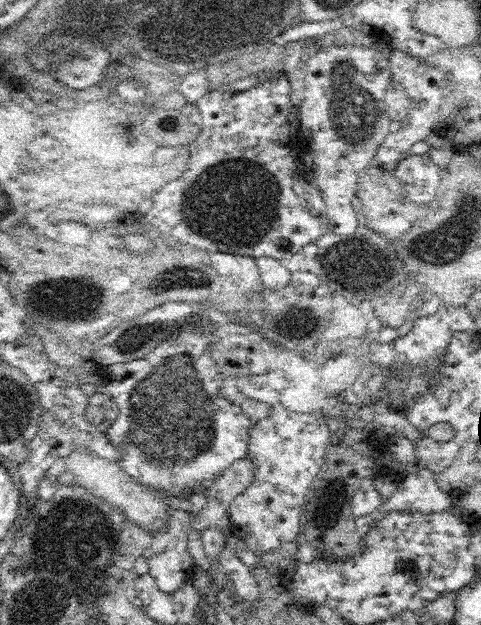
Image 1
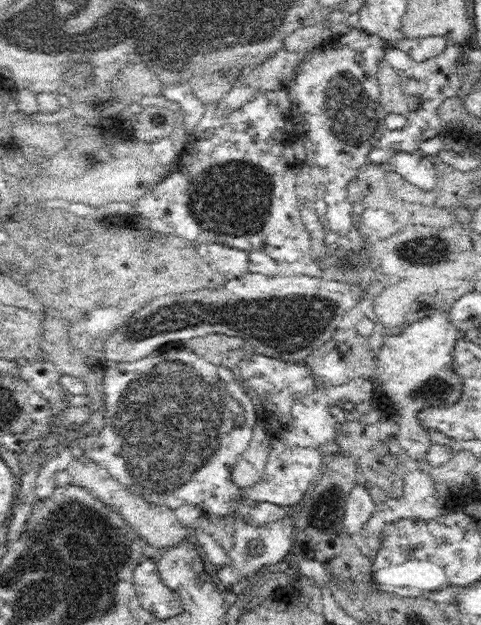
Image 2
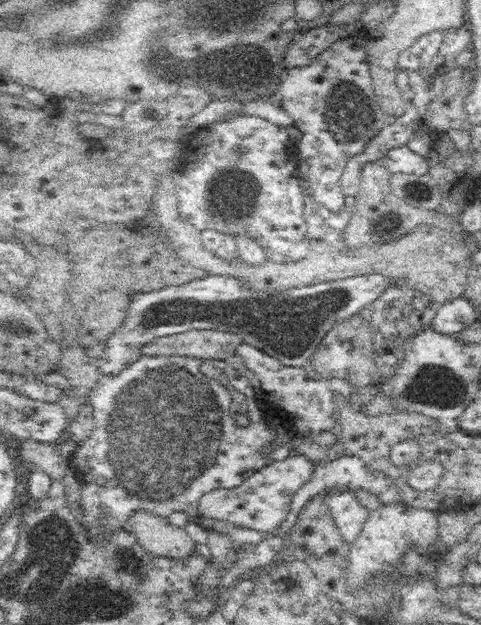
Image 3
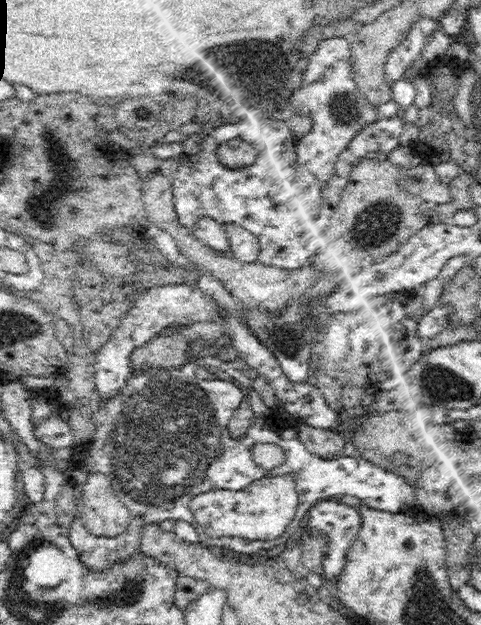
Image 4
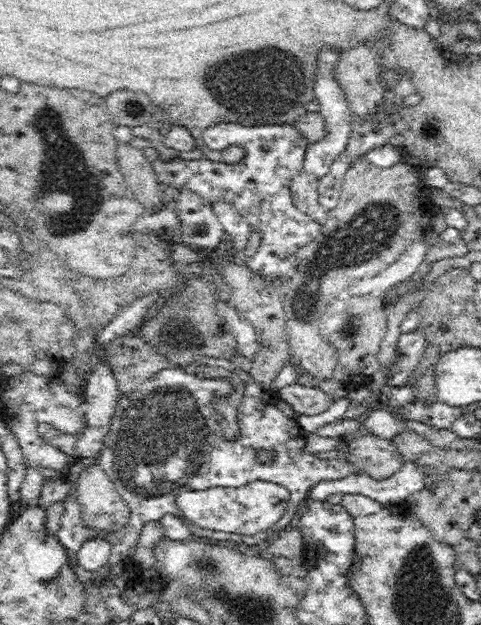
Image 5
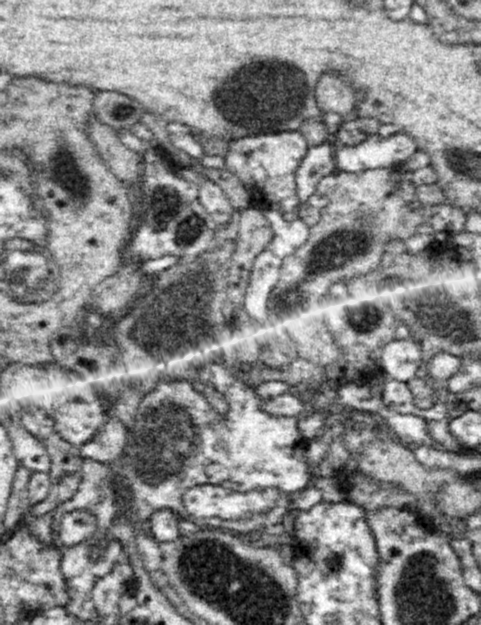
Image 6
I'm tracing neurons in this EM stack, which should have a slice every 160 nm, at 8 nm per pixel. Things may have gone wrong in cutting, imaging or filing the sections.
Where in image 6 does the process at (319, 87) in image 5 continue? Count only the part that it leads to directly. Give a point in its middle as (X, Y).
(319, 162)

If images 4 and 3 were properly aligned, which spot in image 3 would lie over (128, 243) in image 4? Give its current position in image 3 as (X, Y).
(126, 240)

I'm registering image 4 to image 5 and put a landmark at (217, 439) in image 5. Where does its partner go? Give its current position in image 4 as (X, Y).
(219, 442)

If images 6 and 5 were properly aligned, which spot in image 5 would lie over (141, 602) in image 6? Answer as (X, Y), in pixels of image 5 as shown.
(136, 604)

